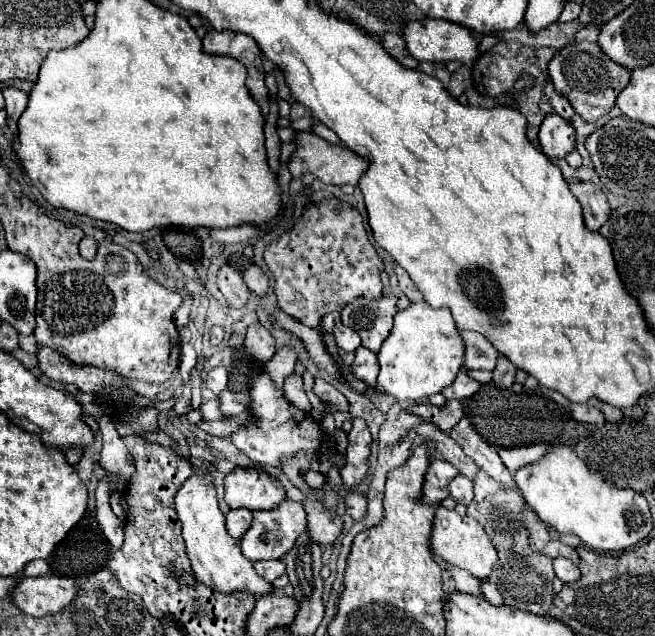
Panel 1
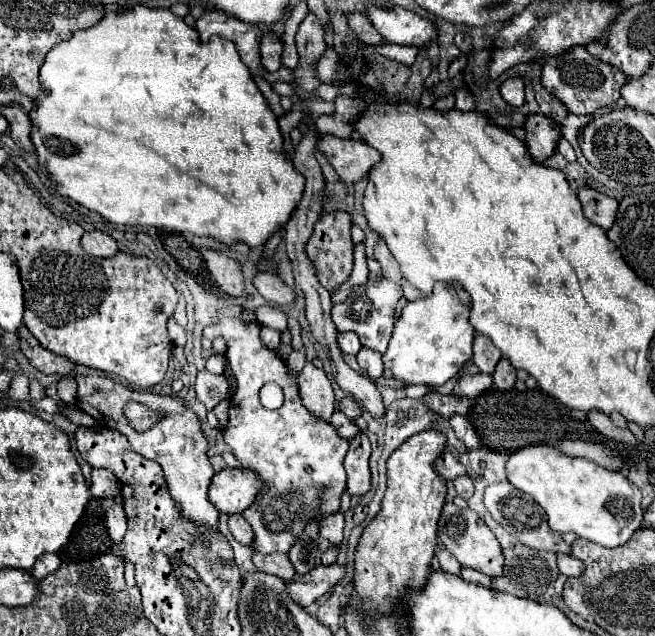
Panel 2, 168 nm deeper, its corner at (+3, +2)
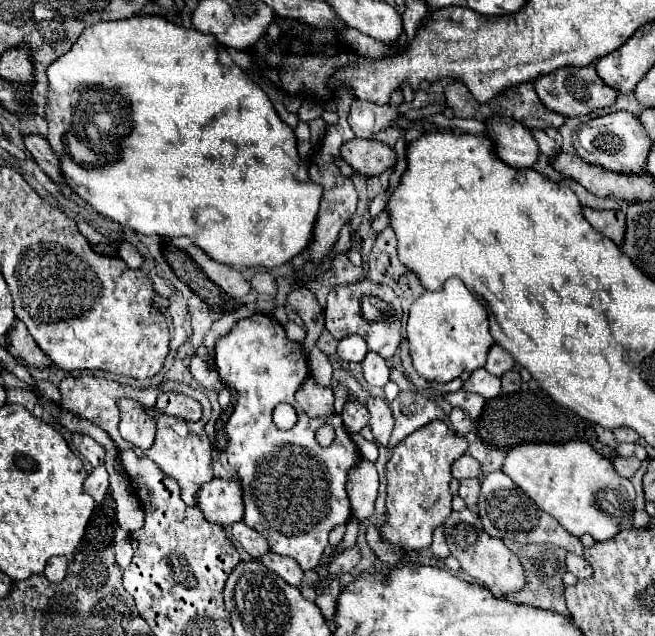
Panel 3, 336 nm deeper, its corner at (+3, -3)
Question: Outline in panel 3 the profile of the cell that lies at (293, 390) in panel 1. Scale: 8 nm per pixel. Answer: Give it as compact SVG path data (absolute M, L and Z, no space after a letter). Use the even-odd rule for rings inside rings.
M295 285L289 295L287 295L287 303L299 313L299 317L305 321L307 325L307 337L301 341L301 349L305 355L311 353L311 349L315 347L315 341L319 339L325 323L323 323L323 311L315 299L315 295L305 289Z

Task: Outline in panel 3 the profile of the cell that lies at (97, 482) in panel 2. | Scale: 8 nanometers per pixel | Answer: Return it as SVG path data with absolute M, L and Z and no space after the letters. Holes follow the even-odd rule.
M97 467L93 469L93 473L85 479L85 491L97 501L101 503L107 495L107 489L109 489L109 473L105 467Z

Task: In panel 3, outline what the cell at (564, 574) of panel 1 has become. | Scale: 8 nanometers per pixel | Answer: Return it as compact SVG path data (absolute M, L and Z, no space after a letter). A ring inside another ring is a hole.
M567 553L565 565L567 565L567 571L573 573L577 579L585 579L585 577L593 575L591 565L589 565L583 557L577 557L577 555L573 555L573 553Z

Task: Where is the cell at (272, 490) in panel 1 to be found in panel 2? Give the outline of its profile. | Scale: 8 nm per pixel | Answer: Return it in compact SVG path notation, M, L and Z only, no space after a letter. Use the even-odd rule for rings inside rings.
M225 468L213 476L209 500L223 514L237 514L253 504L259 490L261 482L251 470Z

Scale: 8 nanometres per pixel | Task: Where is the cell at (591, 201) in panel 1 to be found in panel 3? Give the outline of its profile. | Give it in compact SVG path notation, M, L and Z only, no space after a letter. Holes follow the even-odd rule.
M583 207L583 217L603 235L607 235L611 241L621 245L623 233L625 233L625 211L597 211L591 207Z

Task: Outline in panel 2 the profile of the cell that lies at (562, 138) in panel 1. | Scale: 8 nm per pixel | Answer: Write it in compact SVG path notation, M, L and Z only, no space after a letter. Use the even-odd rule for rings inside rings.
M529 114L525 118L523 128L525 128L527 152L535 162L543 162L545 158L549 158L555 152L557 142L561 138L561 130L549 118L541 114Z

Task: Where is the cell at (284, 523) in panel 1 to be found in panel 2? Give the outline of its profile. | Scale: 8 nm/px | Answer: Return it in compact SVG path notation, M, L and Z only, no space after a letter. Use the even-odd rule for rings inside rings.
M229 316L209 328L211 338L221 336L225 340L225 358L237 378L229 422L223 432L225 444L231 446L241 466L253 470L263 482L255 502L243 512L243 518L255 532L253 550L261 554L287 552L311 520L319 524L323 516L339 510L341 494L345 492L343 458L349 450L349 442L343 440L329 422L313 416L303 406L297 380L289 372L287 362L261 342L259 322ZM267 382L277 382L285 394L285 404L279 410L267 410L259 402L259 390Z

